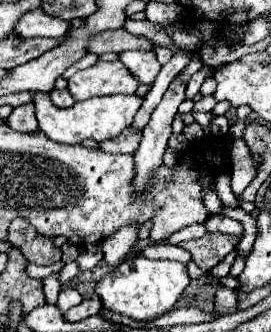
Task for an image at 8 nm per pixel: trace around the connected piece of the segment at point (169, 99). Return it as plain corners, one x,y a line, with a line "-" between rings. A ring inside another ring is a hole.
174,77
170,87
164,93
160,105
154,109
150,123
144,127
140,147
134,153
134,159
136,159
134,183
136,183
138,191
146,183
150,183
154,171
162,165
162,155
164,155
166,143
172,135
172,121
184,99
186,99
186,83
180,81
178,77

